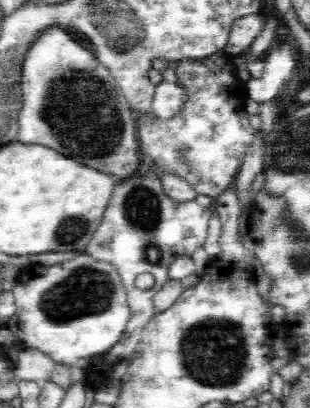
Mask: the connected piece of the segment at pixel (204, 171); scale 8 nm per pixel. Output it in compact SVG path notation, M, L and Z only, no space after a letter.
M191 59L173 63L173 69L177 75L178 86L187 92L188 98L183 102L183 108L177 116L169 120L156 116L155 118L137 118L138 125L138 158L143 160L143 155L151 156L156 168L163 173L171 173L181 177L187 184L193 187L198 194L216 197L225 192L227 187L234 182L238 174L247 147L252 143L254 132L247 111L245 101L248 96L245 94L244 85L233 78L230 67L226 71L213 72L204 66L204 59Z

